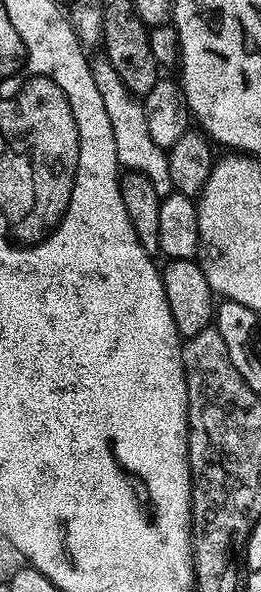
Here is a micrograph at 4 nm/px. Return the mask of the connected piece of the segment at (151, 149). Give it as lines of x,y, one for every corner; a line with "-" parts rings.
105,56
92,57
90,59
93,84
97,84
97,92
101,92
101,101
105,103
105,113
109,116
113,128
113,144
117,148
117,160
120,167
127,170
136,170
139,174
149,176
153,188
157,188
160,196
172,193
172,185
169,176
168,151
163,150
149,136
149,124
145,124
145,112
142,101
132,95
126,84
117,76
117,68
109,64

